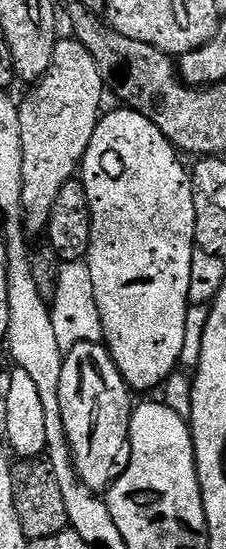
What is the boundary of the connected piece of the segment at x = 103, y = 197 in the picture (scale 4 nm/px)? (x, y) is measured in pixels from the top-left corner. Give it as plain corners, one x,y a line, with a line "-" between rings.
117,106
114,112
106,111
98,119
95,134
91,134
91,142
81,160
79,179
87,190
87,202
91,214
91,246
87,263
91,270
91,286
95,286
95,302
99,306
101,319
101,334
103,343
109,349
111,358
134,393
145,392
148,388
160,389
173,372
178,371
179,361
183,354
183,334
187,331
187,314
191,307
189,291
193,288
193,252
195,253
195,202
193,201
193,181
187,168
181,165
182,157
176,148
159,130
159,126
152,124
143,114
134,108

